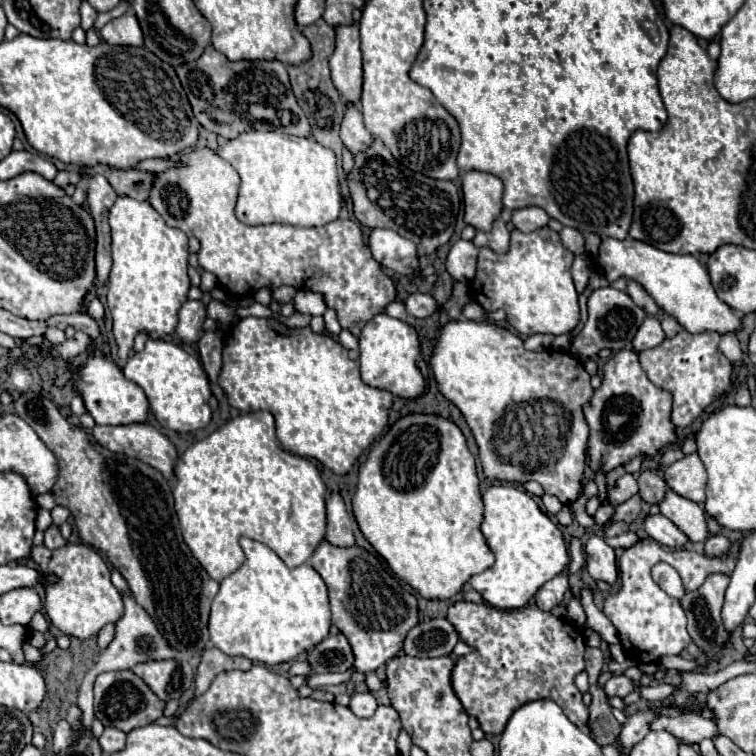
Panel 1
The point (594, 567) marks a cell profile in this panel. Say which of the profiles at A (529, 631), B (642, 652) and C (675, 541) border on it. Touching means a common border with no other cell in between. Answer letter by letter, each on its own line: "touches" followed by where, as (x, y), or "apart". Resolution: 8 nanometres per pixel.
A: apart
B: touches (618, 572)
C: apart

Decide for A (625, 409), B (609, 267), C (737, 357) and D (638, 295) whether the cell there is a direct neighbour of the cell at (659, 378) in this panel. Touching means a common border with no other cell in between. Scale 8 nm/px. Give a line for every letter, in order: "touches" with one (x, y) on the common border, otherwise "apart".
A: touches (661, 389)
B: touches (702, 331)
C: touches (722, 353)
D: apart

